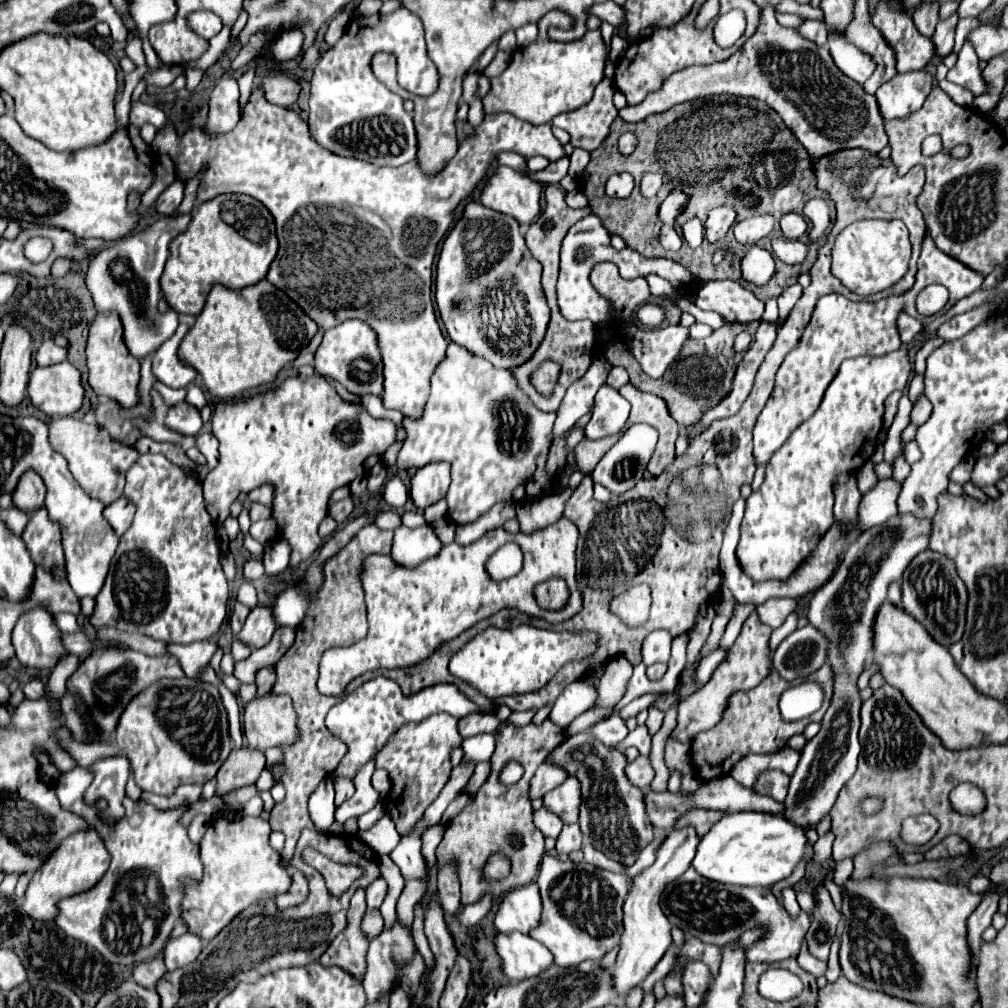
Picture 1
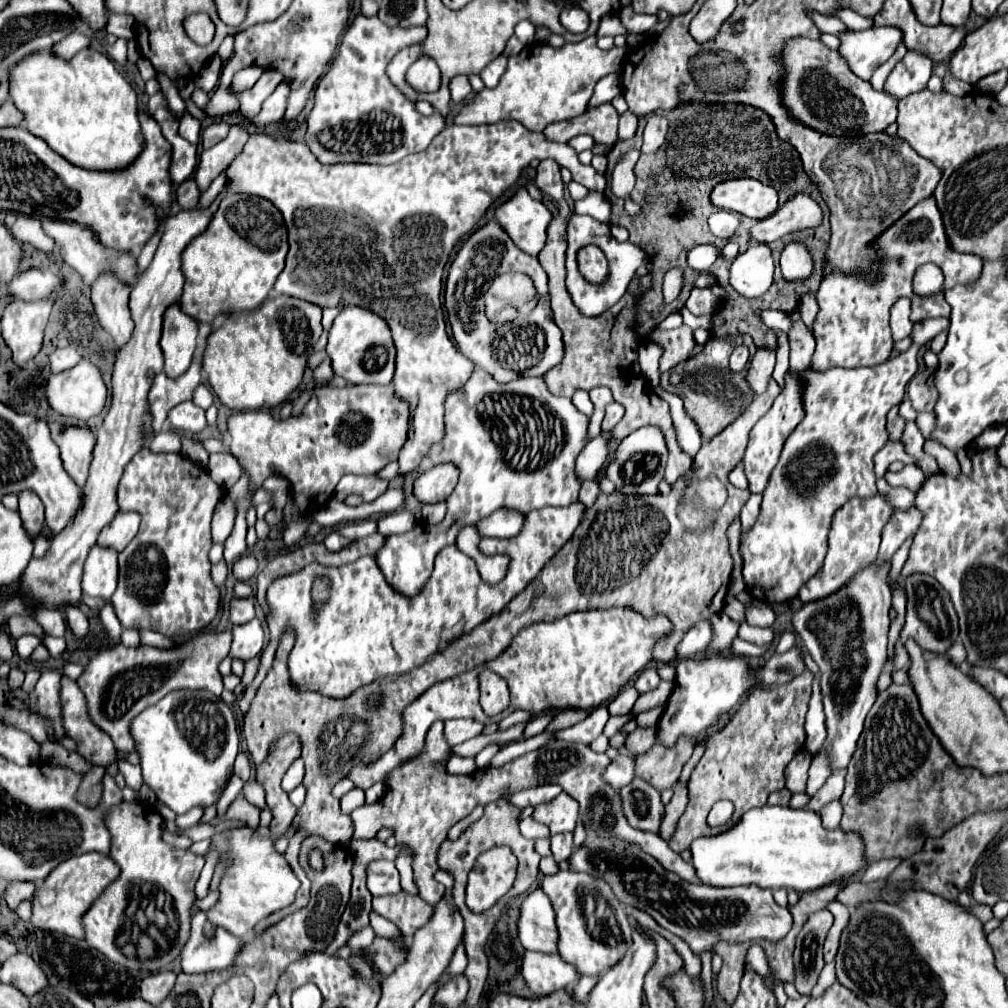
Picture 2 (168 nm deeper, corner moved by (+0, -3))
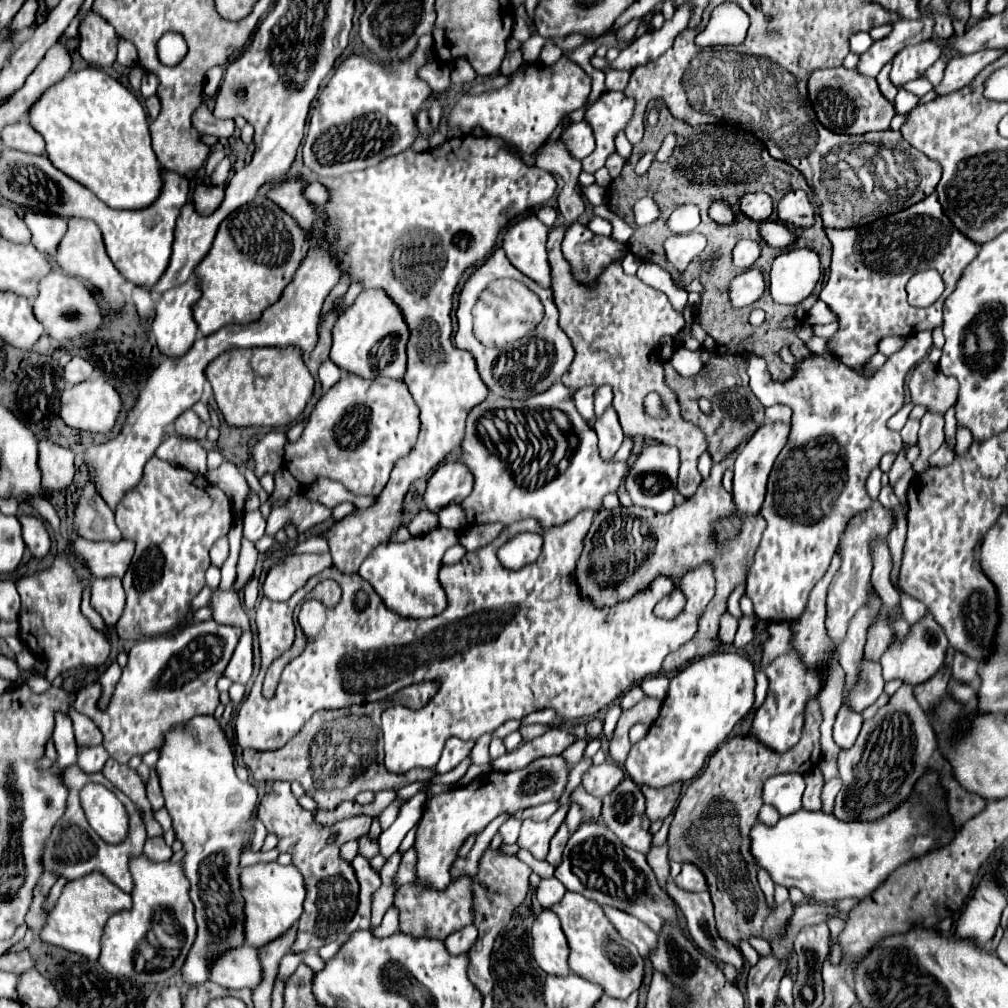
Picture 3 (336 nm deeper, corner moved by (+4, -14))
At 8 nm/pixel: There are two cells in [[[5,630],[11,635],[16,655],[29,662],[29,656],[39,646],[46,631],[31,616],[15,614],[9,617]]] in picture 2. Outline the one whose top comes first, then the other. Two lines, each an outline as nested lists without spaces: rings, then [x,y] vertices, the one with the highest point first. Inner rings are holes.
[[[21,614],[9,617],[5,630],[11,635],[10,637],[13,640],[17,640],[21,634],[33,634],[39,637],[41,641],[44,638],[44,634],[46,634],[46,631],[31,616]]]
[[[21,634],[17,640],[13,640],[17,657],[21,655],[25,662],[30,661],[29,656],[40,643],[39,637],[33,634]]]

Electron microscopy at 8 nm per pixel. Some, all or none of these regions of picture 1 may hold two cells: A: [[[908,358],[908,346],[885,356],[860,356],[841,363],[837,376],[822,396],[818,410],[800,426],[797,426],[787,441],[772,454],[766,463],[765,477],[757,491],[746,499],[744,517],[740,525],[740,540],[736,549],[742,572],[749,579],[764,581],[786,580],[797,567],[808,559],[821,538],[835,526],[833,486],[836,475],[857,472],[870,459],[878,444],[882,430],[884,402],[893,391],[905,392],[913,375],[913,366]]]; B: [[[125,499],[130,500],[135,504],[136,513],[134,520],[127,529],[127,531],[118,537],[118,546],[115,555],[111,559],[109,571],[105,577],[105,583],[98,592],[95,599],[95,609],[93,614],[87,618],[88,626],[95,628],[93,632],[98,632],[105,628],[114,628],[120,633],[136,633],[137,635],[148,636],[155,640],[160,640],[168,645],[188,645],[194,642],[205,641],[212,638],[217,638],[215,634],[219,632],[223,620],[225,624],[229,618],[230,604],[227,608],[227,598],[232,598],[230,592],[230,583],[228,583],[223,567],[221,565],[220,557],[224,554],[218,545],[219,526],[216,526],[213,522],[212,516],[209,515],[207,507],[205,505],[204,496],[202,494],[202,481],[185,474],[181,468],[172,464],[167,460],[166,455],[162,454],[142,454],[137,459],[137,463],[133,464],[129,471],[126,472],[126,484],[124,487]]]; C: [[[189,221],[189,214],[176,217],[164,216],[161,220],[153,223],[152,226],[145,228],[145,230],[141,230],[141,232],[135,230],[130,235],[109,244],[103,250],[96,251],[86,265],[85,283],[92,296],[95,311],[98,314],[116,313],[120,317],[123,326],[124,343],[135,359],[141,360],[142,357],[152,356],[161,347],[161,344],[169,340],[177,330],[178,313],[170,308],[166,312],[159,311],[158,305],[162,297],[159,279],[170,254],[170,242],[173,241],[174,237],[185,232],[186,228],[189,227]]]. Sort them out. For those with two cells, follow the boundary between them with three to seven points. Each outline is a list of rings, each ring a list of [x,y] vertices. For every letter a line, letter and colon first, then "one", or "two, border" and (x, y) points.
A: one
B: one
C: one

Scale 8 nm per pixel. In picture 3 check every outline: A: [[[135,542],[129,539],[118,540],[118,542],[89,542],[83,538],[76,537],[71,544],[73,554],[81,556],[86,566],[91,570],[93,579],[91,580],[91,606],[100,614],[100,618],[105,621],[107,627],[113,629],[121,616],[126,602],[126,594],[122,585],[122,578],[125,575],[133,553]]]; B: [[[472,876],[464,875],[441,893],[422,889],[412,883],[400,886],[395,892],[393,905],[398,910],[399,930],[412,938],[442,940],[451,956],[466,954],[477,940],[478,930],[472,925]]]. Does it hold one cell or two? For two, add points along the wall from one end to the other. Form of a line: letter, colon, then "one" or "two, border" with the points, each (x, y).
A: two, border (93, 578), (116, 576), (121, 579)
B: two, border (471, 925), (468, 924), (451, 931), (442, 940)

